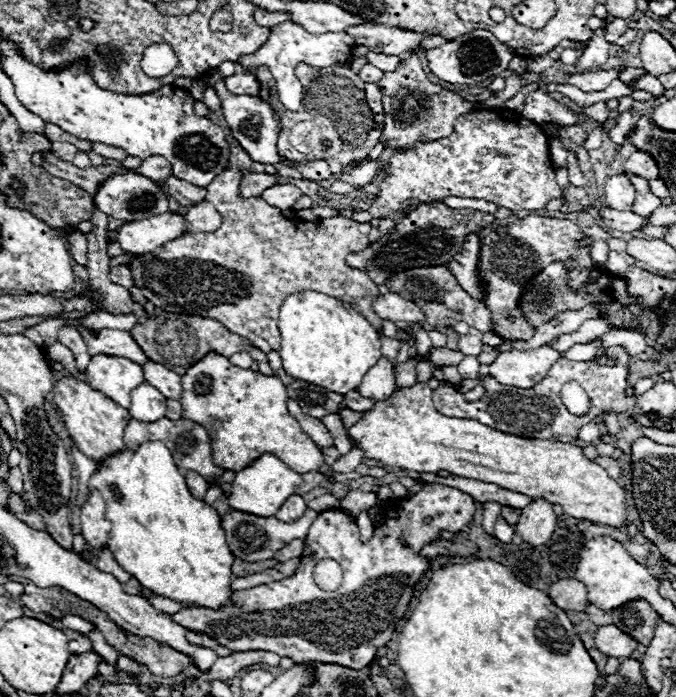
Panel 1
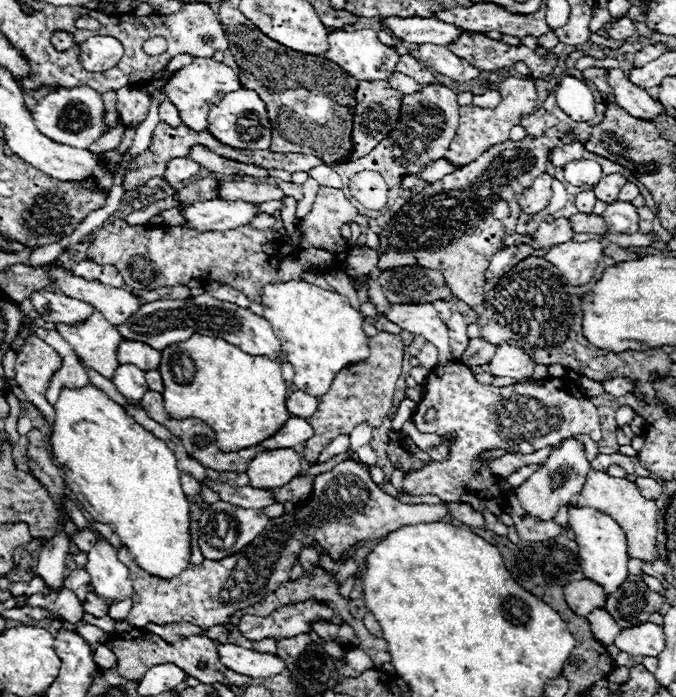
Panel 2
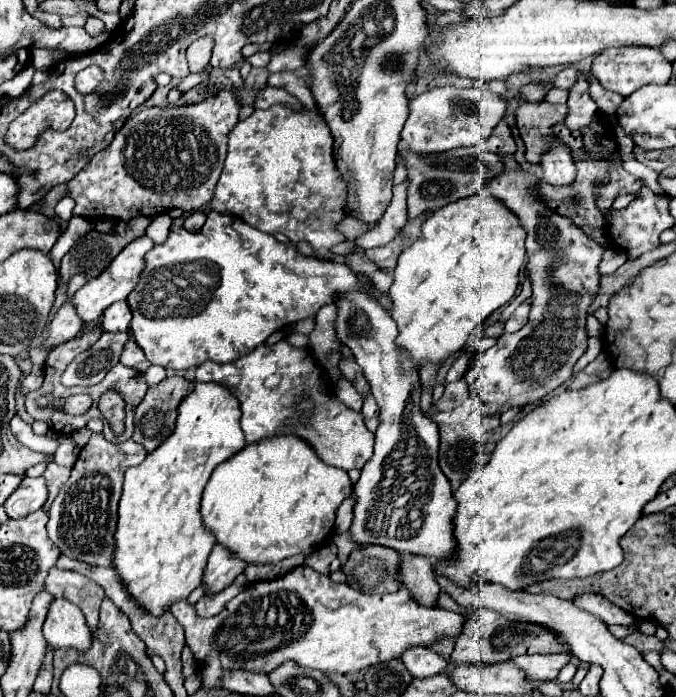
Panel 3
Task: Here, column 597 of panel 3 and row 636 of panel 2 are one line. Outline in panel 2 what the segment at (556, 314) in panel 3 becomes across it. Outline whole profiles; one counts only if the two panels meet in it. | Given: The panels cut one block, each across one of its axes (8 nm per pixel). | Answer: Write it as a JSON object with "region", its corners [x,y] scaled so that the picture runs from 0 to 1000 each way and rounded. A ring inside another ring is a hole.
{"region":[[[453,861],[441,867],[423,867],[408,872],[399,884],[373,884],[364,881],[355,887],[355,907],[364,918],[382,921],[391,915],[432,915],[441,910],[453,910],[464,892],[479,890],[488,892],[494,875],[476,867],[473,861]]]}

